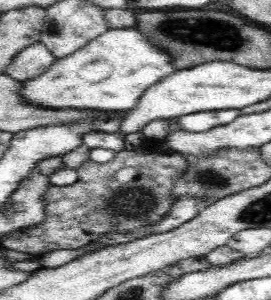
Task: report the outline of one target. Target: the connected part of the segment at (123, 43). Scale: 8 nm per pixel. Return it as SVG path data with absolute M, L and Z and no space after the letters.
M133 27L113 29L93 39L85 47L71 55L55 60L55 63L35 79L21 82L21 98L25 102L49 108L77 108L77 110L101 110L104 112L125 112L132 110L141 96L155 83L178 69L173 66L171 54L155 47L147 34Z

